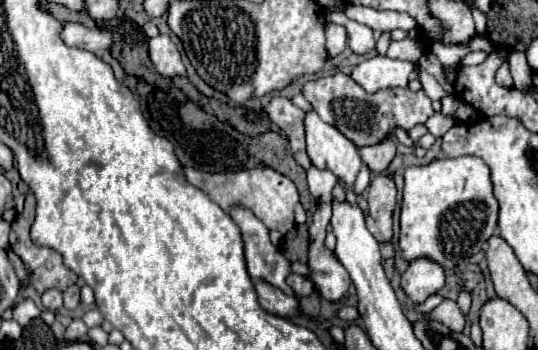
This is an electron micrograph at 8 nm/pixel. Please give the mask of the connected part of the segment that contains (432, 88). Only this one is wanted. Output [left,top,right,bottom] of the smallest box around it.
[416,66,448,100]

